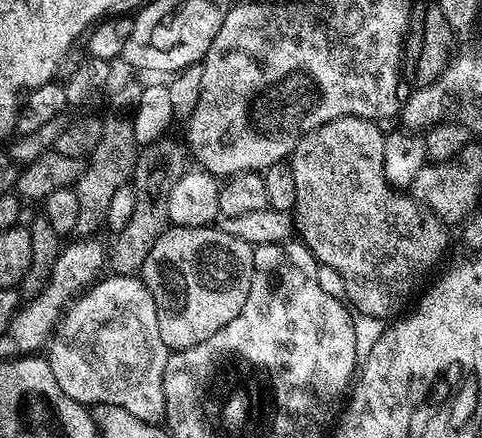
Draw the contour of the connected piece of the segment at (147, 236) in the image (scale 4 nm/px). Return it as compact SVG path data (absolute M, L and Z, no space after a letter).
M172 137L159 139L157 143L149 143L139 148L136 156L136 168L132 170L130 180L130 185L134 189L134 213L128 224L121 231L115 232L113 239L116 240L113 241L112 247L110 243L106 251L106 267L111 274L139 276L146 257L150 257L150 249L154 249L154 241L158 241L158 237L162 237L162 233L170 226L166 201L170 201L170 192L174 189L175 183L184 175L186 170L184 162L189 162L189 159L190 155L185 144L183 142L175 143Z

